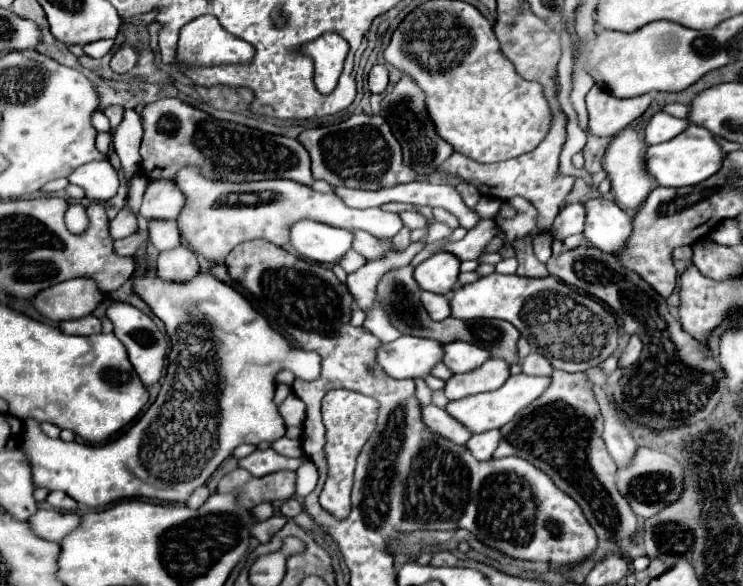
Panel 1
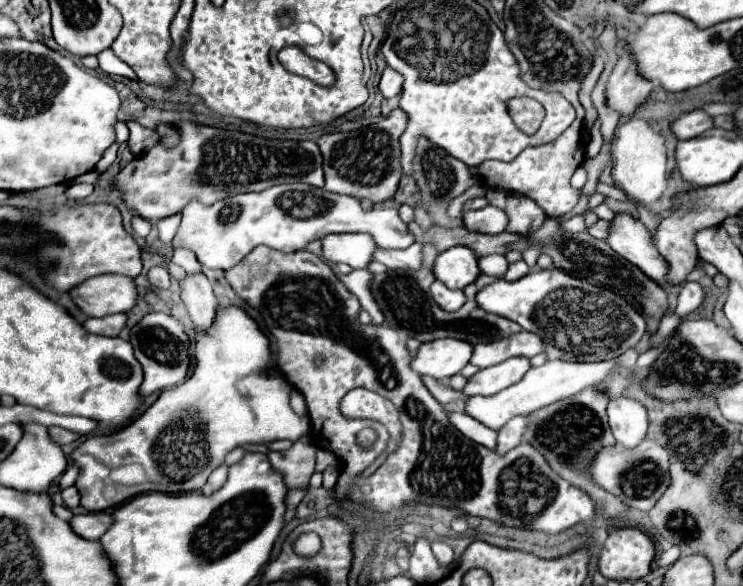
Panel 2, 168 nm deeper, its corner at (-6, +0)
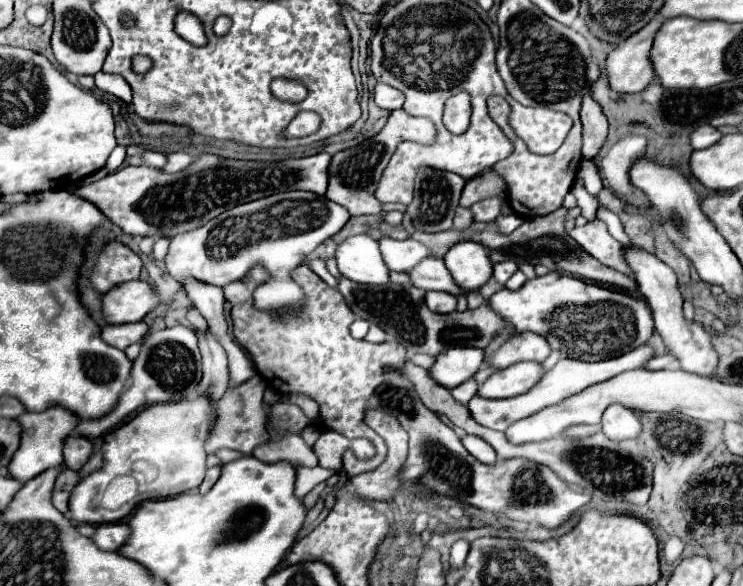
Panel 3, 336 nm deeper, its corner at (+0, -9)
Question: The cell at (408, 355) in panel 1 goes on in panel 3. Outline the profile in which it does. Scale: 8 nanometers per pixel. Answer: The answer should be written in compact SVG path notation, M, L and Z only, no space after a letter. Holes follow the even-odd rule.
M468 347L446 349L436 359L430 375L436 383L444 385L446 389L454 389L460 383L474 377L474 373L480 369L482 359L484 359L482 349L468 349Z

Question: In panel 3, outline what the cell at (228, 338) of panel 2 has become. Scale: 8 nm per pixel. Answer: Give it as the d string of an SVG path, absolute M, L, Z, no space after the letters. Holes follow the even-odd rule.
M200 395L190 401L150 405L122 427L110 431L102 445L104 465L98 471L84 477L70 495L68 509L72 521L94 525L116 523L128 517L140 501L152 499L152 493L154 499L158 499L158 497L174 497L184 491L200 487L206 473L206 451L202 445L212 429L214 409L216 405L208 401L206 395ZM118 475L132 475L138 481L140 485L138 491L142 495L134 497L130 503L122 505L116 511L102 509L100 507L102 493L108 487L108 483Z

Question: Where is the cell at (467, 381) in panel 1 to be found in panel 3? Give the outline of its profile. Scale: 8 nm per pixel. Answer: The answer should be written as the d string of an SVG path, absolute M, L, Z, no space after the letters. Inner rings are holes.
M516 363L490 375L478 389L478 395L488 399L516 397L532 389L532 385L540 381L540 375L544 375L544 369L540 363Z

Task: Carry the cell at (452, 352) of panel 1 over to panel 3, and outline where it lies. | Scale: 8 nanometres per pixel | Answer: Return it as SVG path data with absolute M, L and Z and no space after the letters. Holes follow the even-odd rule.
M514 333L492 357L490 365L504 369L520 361L538 361L542 363L550 355L550 345L544 337L536 333Z

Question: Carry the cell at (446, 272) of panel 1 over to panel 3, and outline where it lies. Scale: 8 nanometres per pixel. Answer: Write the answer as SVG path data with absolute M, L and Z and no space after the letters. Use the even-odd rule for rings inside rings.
M458 243L444 255L444 261L456 283L464 289L476 291L492 277L492 259L480 243Z

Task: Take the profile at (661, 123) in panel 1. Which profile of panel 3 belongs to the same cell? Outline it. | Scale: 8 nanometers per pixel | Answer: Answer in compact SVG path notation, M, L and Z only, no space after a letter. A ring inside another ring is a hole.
M700 125L694 133L692 133L692 147L694 149L706 149L712 147L716 141L720 141L722 133L718 129L714 129L712 125Z

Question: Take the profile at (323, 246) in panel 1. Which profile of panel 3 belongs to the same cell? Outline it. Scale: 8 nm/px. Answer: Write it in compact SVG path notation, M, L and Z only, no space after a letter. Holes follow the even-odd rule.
M354 235L340 243L336 261L340 273L356 283L384 285L390 281L390 271L382 259L378 241L370 235Z

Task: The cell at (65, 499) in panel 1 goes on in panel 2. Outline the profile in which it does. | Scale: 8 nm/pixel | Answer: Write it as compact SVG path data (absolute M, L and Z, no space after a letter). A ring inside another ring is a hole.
M74 486L62 490L62 500L66 504L66 508L76 508L80 504L80 498L78 498L78 490Z

